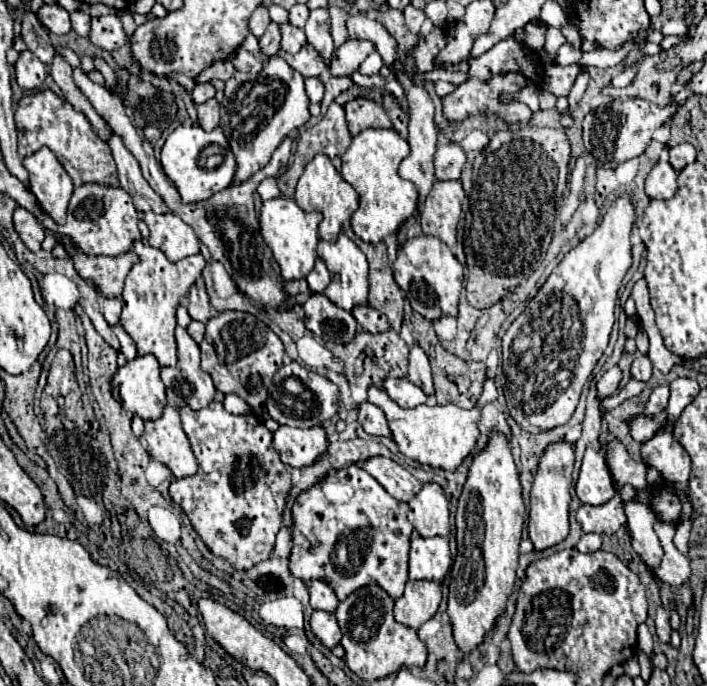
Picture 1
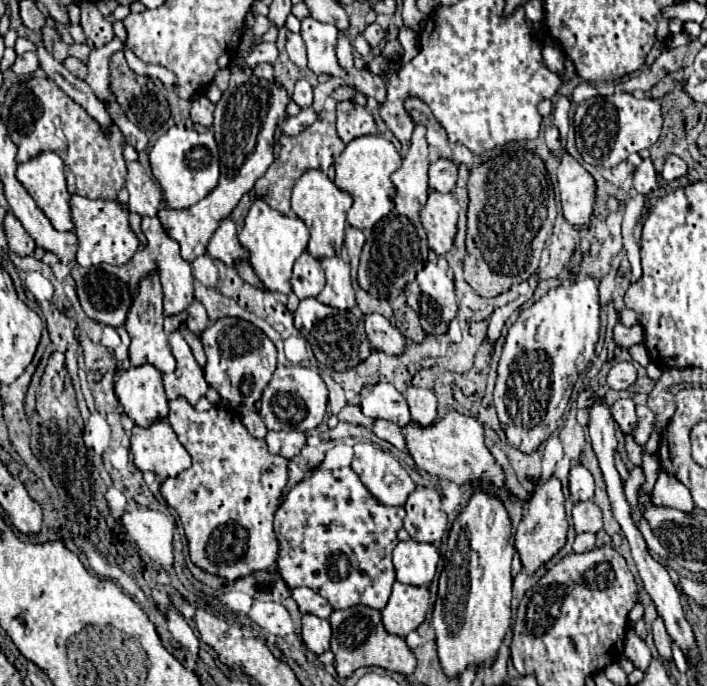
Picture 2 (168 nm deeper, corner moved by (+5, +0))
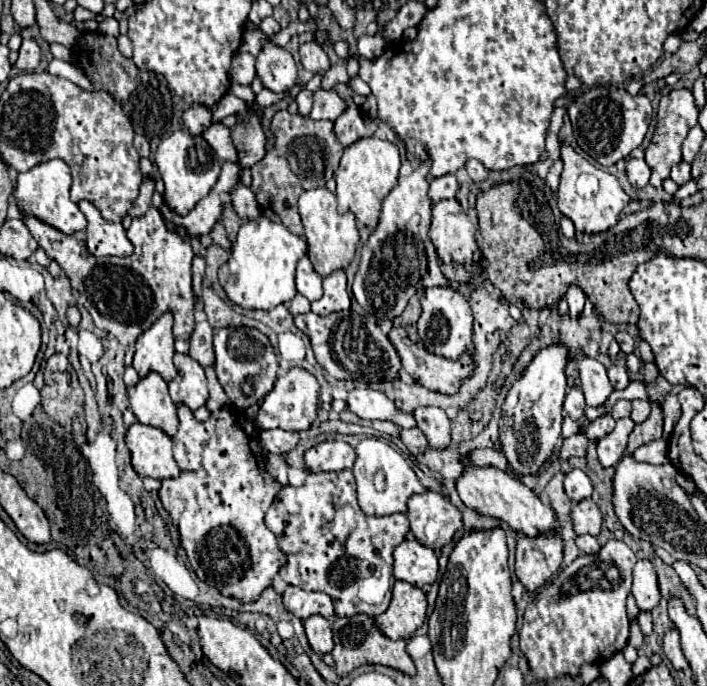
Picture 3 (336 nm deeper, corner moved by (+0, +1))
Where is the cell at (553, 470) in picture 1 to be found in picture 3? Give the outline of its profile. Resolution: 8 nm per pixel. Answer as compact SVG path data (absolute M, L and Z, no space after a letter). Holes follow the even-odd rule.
M556 529L546 531L538 537L518 535L516 545L516 575L528 591L540 589L560 567L562 537Z

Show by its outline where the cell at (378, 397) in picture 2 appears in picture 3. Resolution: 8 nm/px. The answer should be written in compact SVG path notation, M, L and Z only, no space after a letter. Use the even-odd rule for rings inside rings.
M364 387L364 389L354 389L348 395L348 409L356 413L362 419L382 419L382 421L392 421L398 427L416 427L416 421L410 413L402 413L396 407L396 401L392 401L386 393Z

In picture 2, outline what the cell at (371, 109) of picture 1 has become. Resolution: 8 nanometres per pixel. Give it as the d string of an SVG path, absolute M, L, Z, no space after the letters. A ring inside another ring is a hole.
M353 100L337 104L337 134L345 144L359 136L375 134L375 130L373 116L361 104Z

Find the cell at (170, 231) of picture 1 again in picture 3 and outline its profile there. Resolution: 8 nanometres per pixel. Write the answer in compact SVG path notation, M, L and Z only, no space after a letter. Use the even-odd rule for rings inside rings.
M148 207L142 217L132 219L128 239L134 245L130 257L94 257L86 249L84 231L66 235L34 215L22 215L32 237L70 277L72 295L86 307L98 329L114 335L130 347L138 335L148 329L164 311L174 315L174 337L188 341L194 329L194 293L192 293L192 247L176 233L170 233L156 207Z

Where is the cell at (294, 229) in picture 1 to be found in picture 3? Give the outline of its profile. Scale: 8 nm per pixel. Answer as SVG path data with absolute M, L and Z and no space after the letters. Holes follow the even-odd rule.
M260 215L240 227L230 259L220 267L218 279L236 305L244 309L272 309L294 299L298 293L294 285L294 271L298 259L306 255L306 249L308 245L302 237L288 231L282 223Z

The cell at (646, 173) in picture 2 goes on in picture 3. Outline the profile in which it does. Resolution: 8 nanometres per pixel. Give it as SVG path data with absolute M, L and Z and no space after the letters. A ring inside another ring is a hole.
M628 159L626 173L628 173L628 181L634 189L642 189L650 181L650 167L646 165L644 159Z

